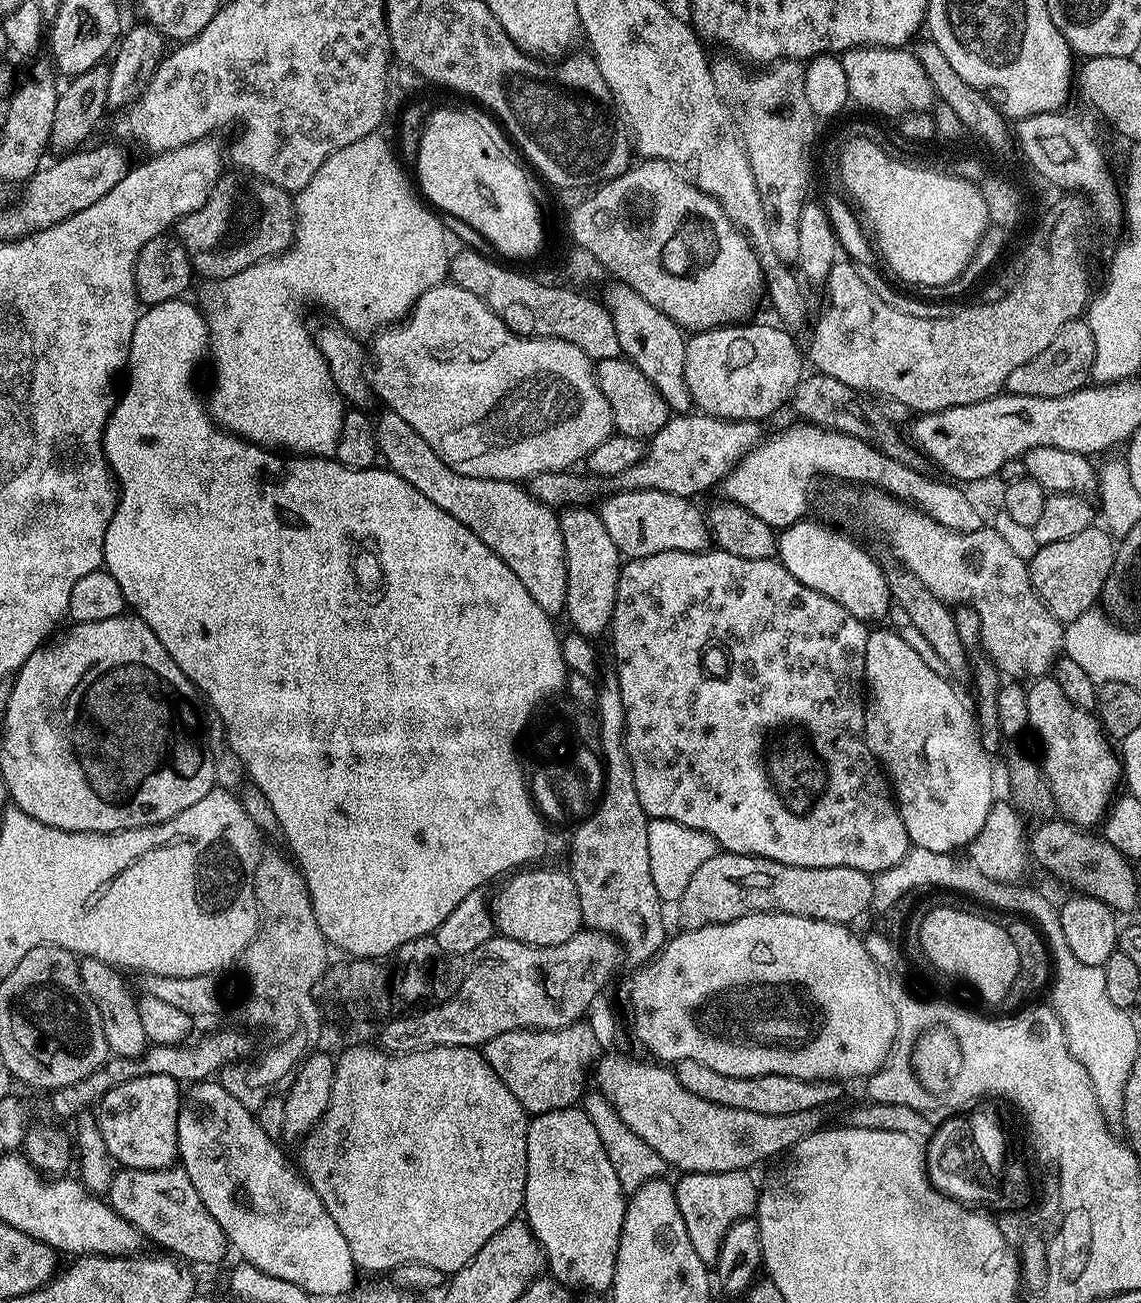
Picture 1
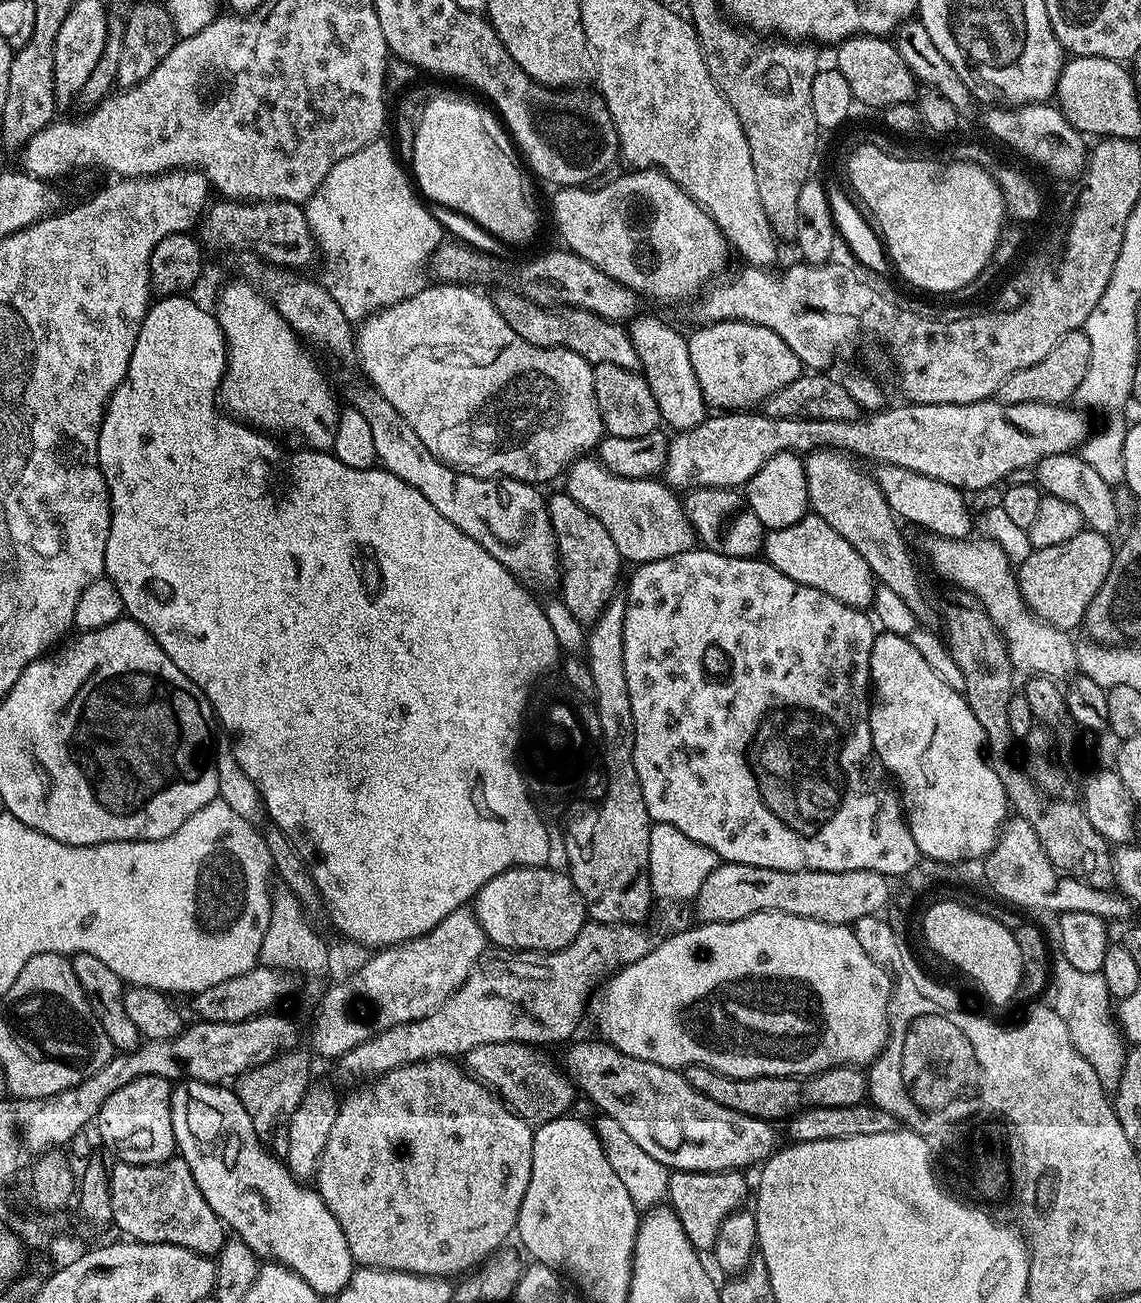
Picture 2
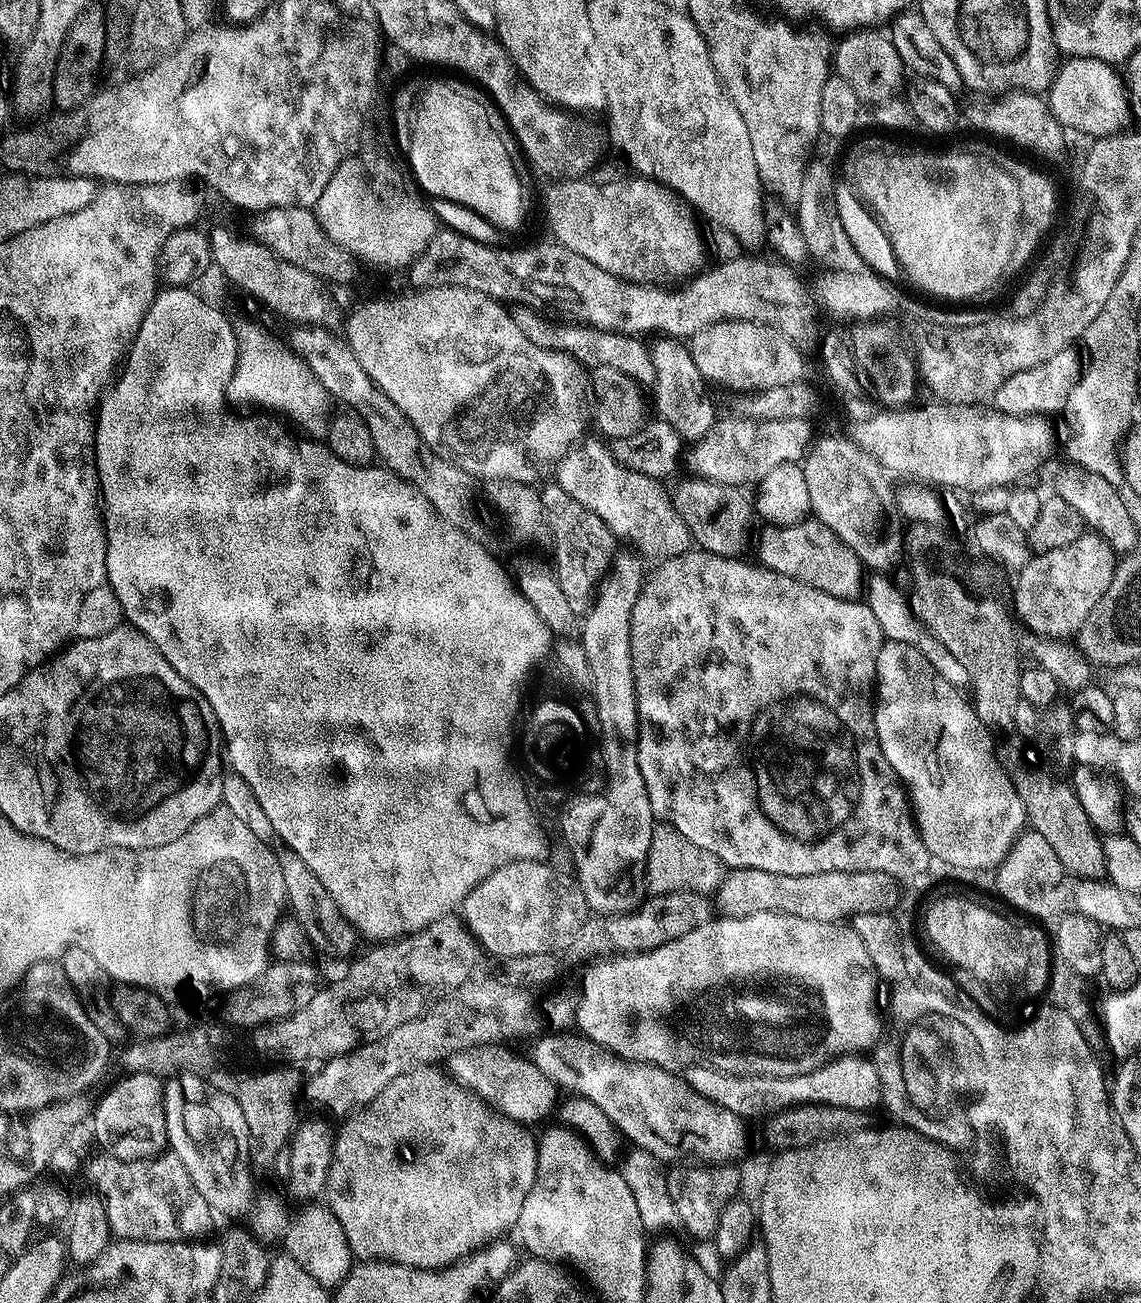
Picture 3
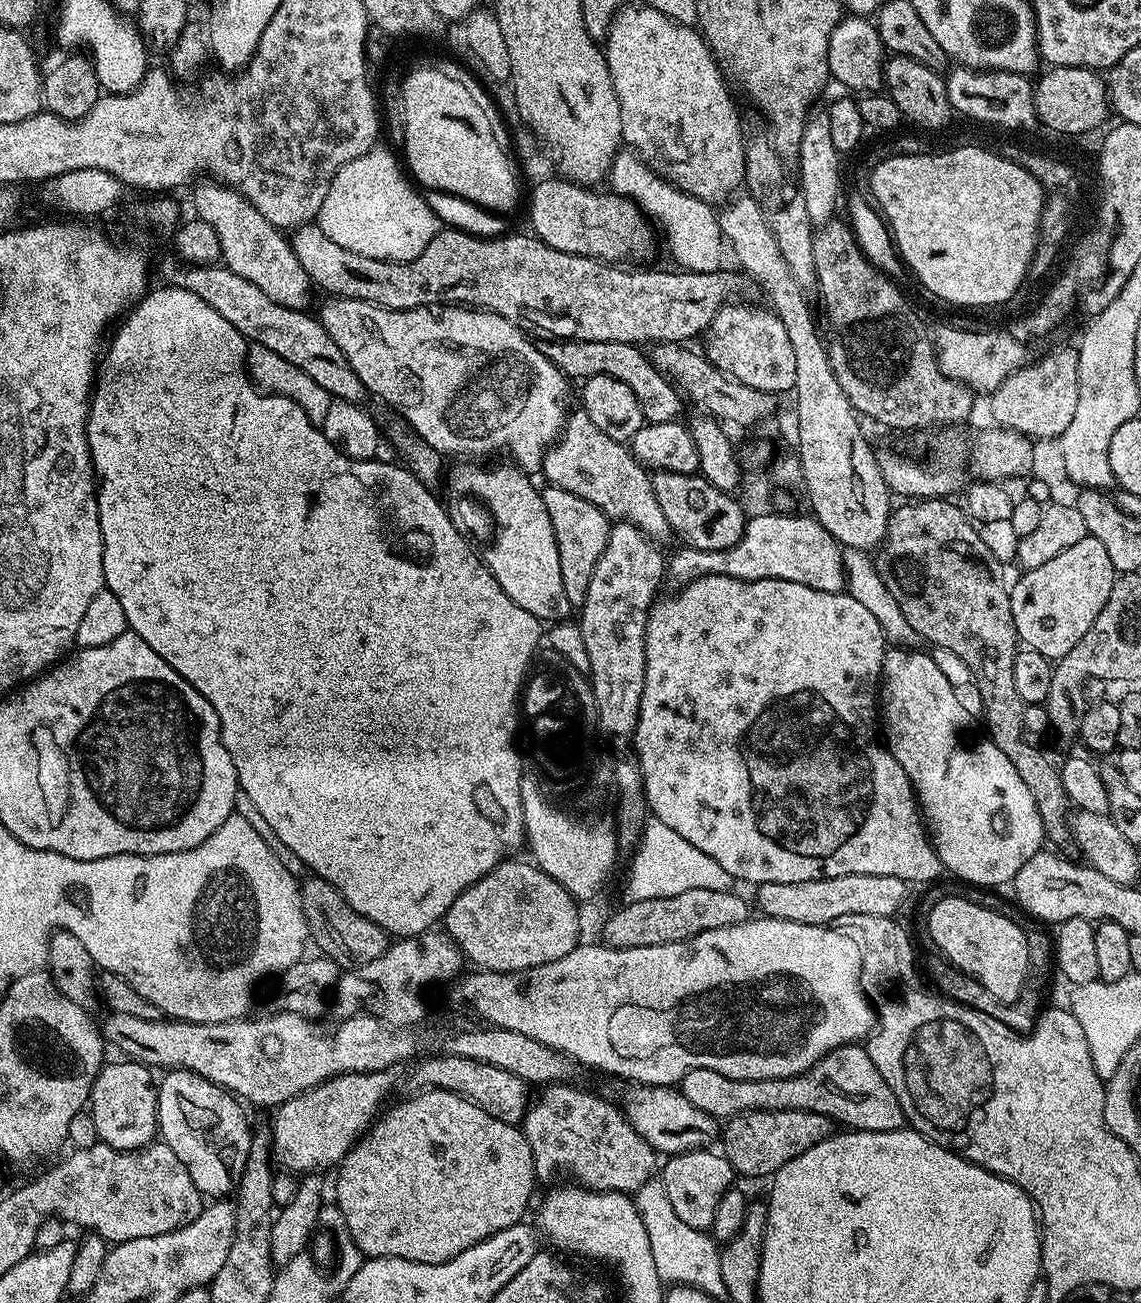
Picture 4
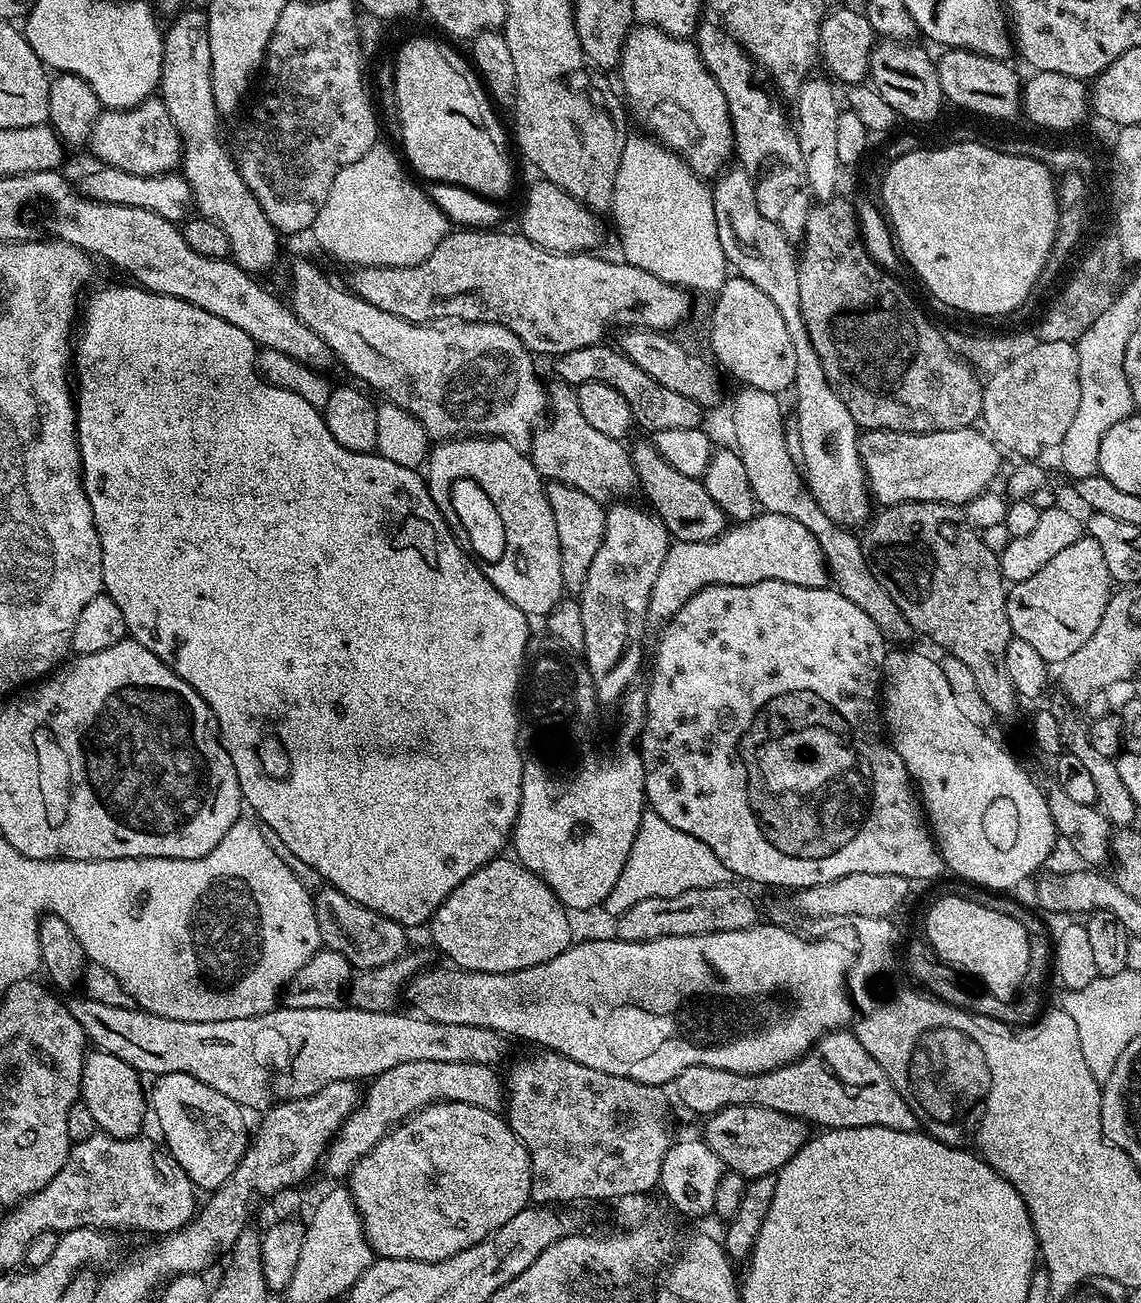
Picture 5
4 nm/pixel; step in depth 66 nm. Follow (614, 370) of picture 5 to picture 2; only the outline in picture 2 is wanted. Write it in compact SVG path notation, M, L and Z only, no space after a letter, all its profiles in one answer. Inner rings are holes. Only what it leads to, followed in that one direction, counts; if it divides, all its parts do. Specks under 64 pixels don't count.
M504 288L494 303L498 314L506 318L506 322L526 342L539 348L569 348L586 358L589 364L595 366L602 362L614 362L614 366L622 366L633 370L640 368L640 359L634 350L634 344L629 332L623 323L613 320L604 320L593 312L581 308L567 306L545 306L524 295L519 290Z

